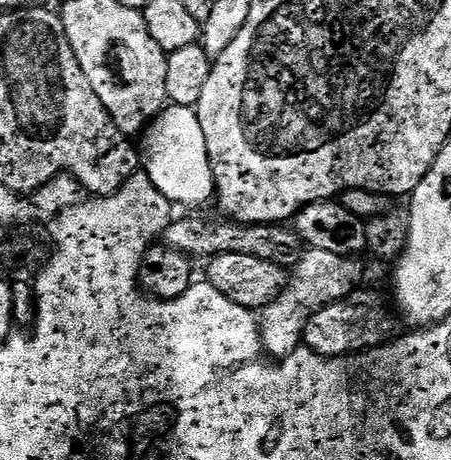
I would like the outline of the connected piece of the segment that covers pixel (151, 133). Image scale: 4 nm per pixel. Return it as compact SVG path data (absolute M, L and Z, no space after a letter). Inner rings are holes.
M167 104L166 108L151 120L141 134L140 165L152 179L152 183L175 206L178 205L206 205L215 200L214 176L212 163L208 159L208 143L204 139L204 131L200 128L197 108L188 105Z

